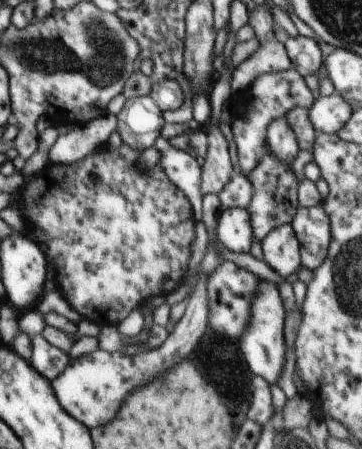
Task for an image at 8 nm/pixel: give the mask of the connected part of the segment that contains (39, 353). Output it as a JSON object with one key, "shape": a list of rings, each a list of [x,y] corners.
{"shape":[[[42,333],[32,337],[32,357],[29,362],[41,376],[52,381],[57,378],[70,364],[70,356],[63,349],[53,346]]]}

